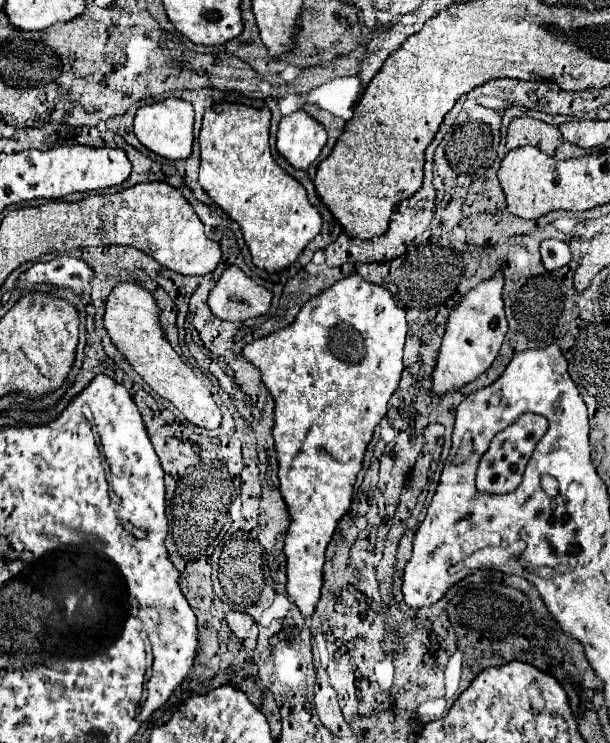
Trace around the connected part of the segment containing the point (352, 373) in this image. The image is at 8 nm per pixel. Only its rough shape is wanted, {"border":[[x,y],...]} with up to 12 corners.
{"border":[[360,274],[244,348],[274,396],[304,618],[402,374]]}

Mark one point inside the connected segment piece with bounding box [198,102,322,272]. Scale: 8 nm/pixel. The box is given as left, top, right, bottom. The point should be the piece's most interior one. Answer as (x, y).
(237, 171)

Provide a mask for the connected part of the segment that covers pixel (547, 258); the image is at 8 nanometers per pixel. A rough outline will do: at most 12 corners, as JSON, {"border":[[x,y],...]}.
{"border":[[542,240],[540,254],[548,272],[572,260],[566,242]]}

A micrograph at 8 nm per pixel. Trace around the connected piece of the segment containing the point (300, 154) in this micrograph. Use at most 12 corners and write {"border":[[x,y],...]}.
{"border":[[306,112],[282,116],[276,150],[306,170],[326,144],[326,130]]}

